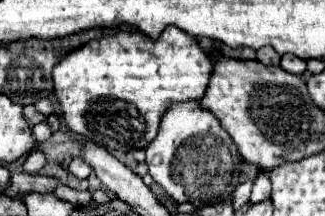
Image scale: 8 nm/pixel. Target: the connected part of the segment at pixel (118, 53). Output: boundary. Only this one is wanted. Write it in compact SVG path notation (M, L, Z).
M169 26L167 30L163 30L157 42L149 40L141 32L115 32L101 40L93 40L67 54L55 66L53 82L69 130L81 134L87 140L103 144L109 150L131 152L147 148L151 144L151 140L159 132L161 116L163 112L167 112L169 106L187 100L201 100L211 72L211 58L199 46L199 38L191 38L191 34L183 34L183 30L175 30L175 26Z

